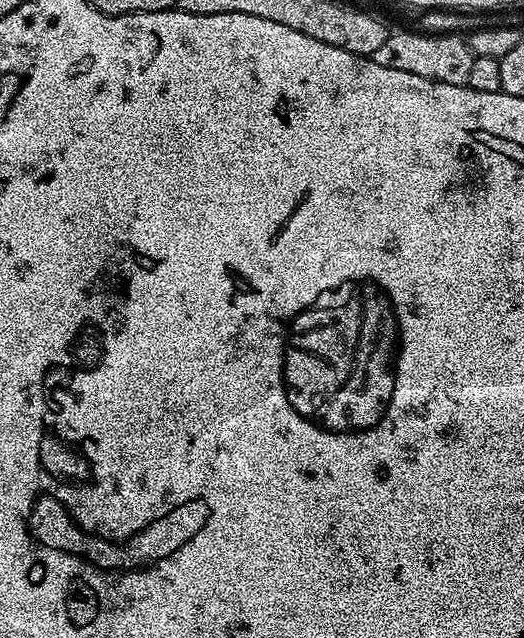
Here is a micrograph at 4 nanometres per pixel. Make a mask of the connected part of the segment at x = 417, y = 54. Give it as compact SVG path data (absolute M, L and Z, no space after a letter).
M423 30L415 31L389 31L386 42L382 42L378 50L374 50L370 59L378 62L378 66L390 66L390 70L418 74L418 78L467 85L470 78L470 66L474 66L474 55L467 39L460 34L429 34Z

